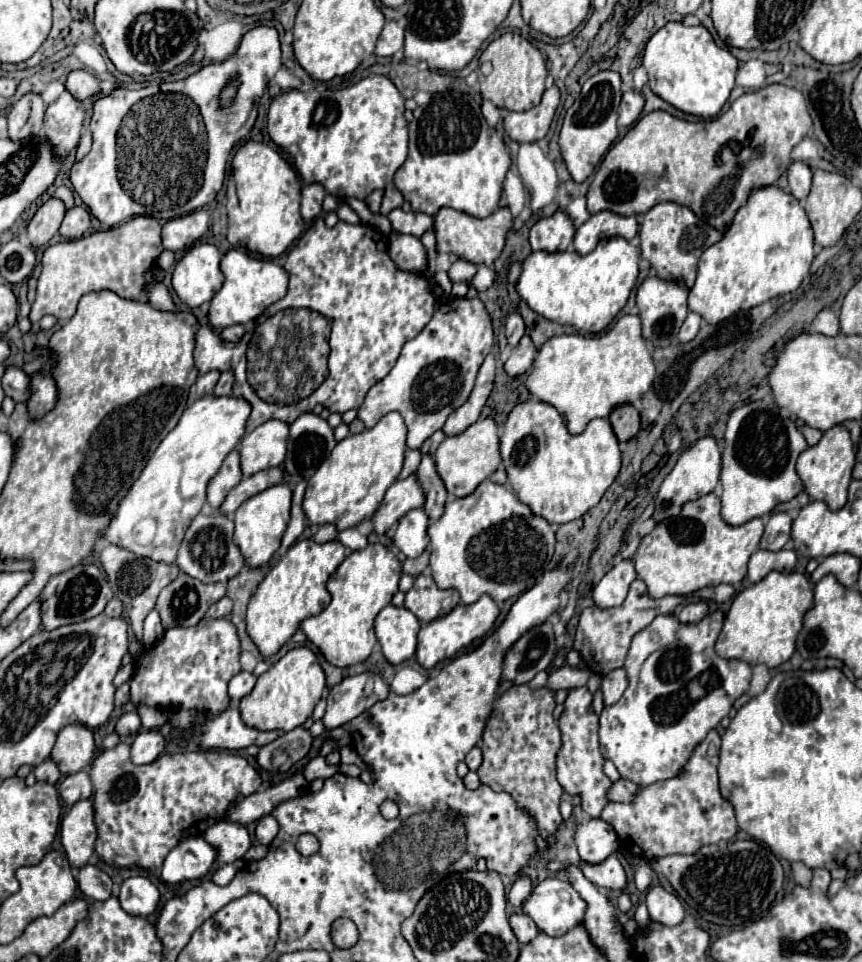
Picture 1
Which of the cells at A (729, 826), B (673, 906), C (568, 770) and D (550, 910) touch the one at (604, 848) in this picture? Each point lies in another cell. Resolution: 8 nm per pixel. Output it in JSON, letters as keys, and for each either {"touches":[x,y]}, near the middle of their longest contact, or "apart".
{"A":{"touches":[613,829]},"B":"apart","C":{"touches":[593,818]},"D":"apart"}

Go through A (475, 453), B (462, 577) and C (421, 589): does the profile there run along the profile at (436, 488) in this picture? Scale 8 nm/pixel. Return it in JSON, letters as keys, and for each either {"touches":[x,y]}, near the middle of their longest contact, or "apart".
{"A":{"touches":[440,476]},"B":{"touches":[442,513]},"C":"apart"}

